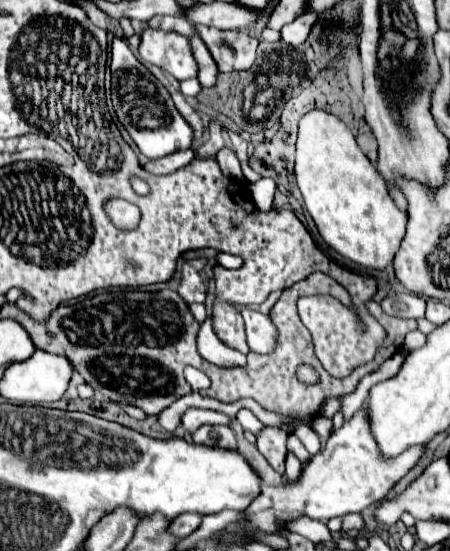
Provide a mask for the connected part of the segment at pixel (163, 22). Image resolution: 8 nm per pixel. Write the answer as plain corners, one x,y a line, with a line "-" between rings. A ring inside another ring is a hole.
154,16
152,20
148,20
148,24
152,28
162,28
162,30
176,30
184,36
190,36
194,34
194,26
182,18
182,16

